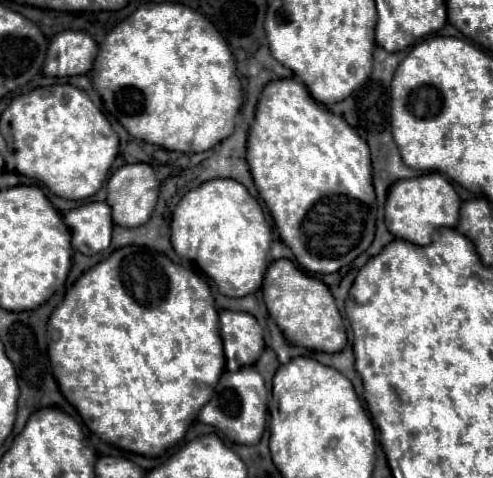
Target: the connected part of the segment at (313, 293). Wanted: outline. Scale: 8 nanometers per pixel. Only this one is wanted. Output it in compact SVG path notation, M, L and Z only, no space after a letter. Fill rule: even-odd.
M277 259L269 265L263 281L263 299L269 315L275 319L289 343L325 353L339 353L345 347L347 335L331 291L319 279L297 269L289 259Z

